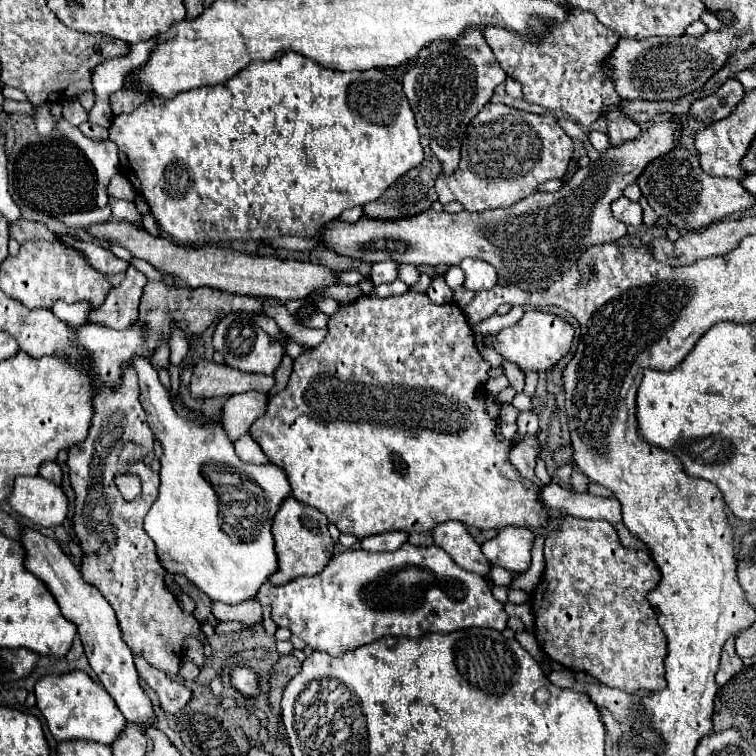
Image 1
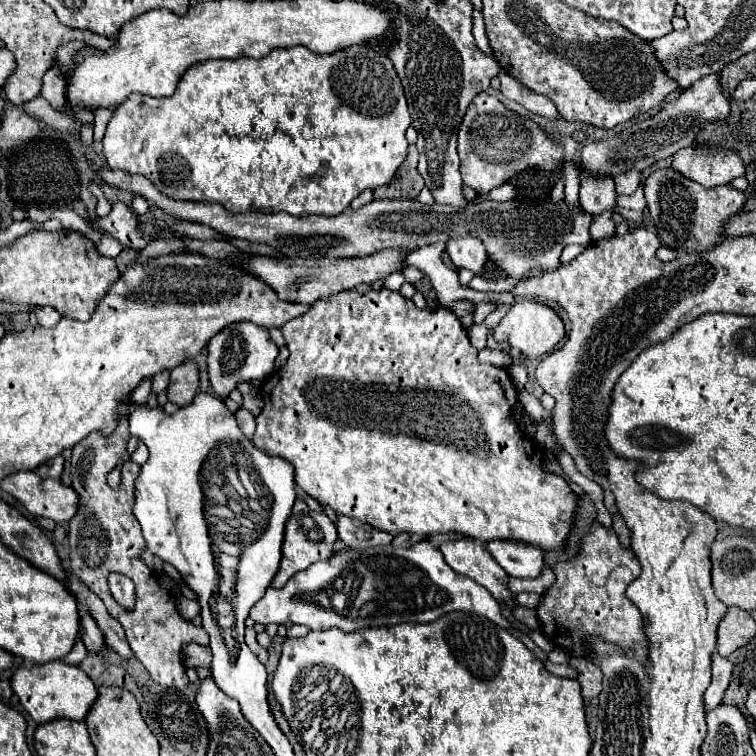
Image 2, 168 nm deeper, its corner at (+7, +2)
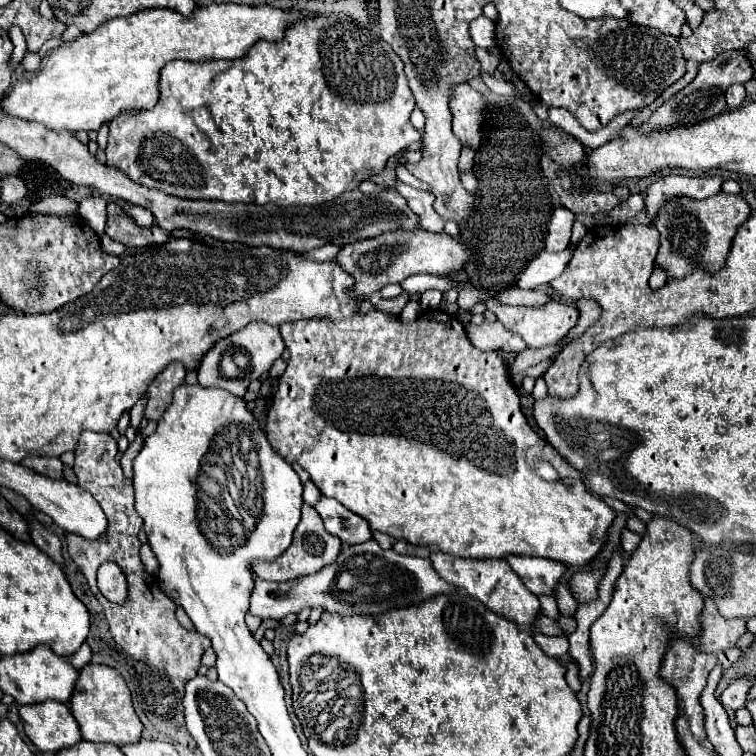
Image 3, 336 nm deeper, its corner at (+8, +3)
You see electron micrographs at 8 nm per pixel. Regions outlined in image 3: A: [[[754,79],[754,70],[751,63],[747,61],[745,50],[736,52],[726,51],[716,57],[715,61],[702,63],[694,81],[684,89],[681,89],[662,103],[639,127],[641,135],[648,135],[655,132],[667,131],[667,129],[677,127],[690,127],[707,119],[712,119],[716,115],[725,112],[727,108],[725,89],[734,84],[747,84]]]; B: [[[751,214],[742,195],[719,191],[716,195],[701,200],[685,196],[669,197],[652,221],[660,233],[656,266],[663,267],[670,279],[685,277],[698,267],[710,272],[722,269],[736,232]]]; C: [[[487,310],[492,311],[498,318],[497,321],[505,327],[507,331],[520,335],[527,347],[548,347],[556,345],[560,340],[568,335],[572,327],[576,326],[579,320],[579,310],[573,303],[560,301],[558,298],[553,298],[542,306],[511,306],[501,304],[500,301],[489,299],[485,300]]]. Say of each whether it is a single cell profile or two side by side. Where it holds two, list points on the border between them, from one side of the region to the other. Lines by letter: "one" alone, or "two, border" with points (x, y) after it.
A: one
B: one
C: one

